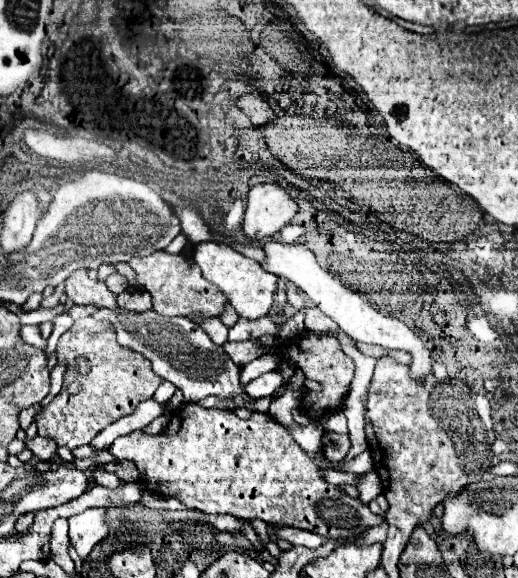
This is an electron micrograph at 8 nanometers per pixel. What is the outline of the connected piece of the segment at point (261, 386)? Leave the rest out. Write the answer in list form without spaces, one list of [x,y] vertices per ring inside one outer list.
[[[268,372],[268,374],[262,374],[260,378],[248,382],[244,386],[247,394],[250,394],[253,398],[260,398],[260,396],[274,396],[274,392],[284,384],[284,378],[276,372]]]

